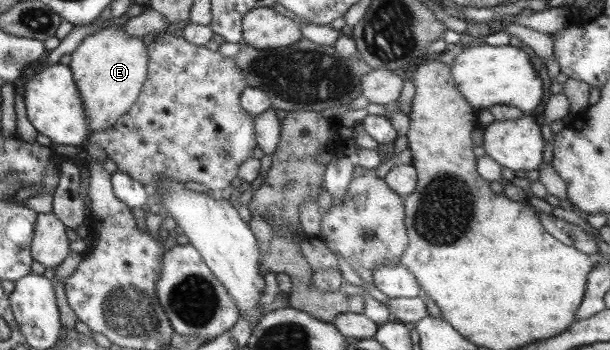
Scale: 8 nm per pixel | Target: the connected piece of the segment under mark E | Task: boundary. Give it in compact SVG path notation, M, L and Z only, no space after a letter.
M113 24L85 36L70 56L68 67L83 104L90 134L110 128L117 118L129 111L146 82L146 45L139 37L127 35L121 25Z

